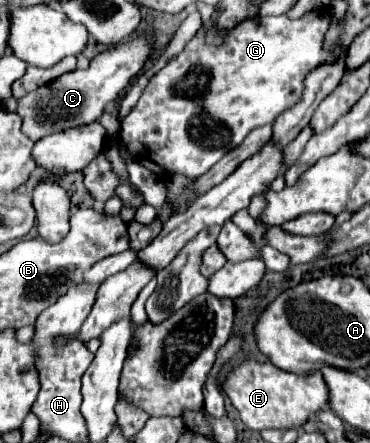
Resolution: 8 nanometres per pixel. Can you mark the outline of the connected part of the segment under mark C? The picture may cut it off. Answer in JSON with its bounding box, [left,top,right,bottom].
[18,32,154,142]

